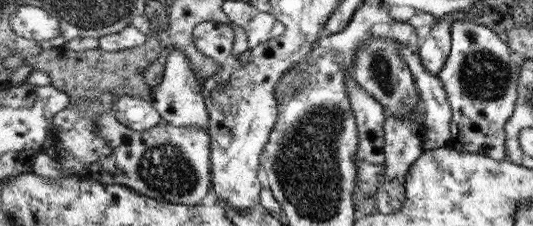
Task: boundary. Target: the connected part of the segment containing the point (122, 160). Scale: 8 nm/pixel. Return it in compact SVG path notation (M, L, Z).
M113 112L98 117L100 134L112 145L115 155L93 164L83 180L106 185L125 185L145 197L179 205L199 205L211 187L211 149L209 134L197 126L179 127L159 122L150 130L125 127Z

